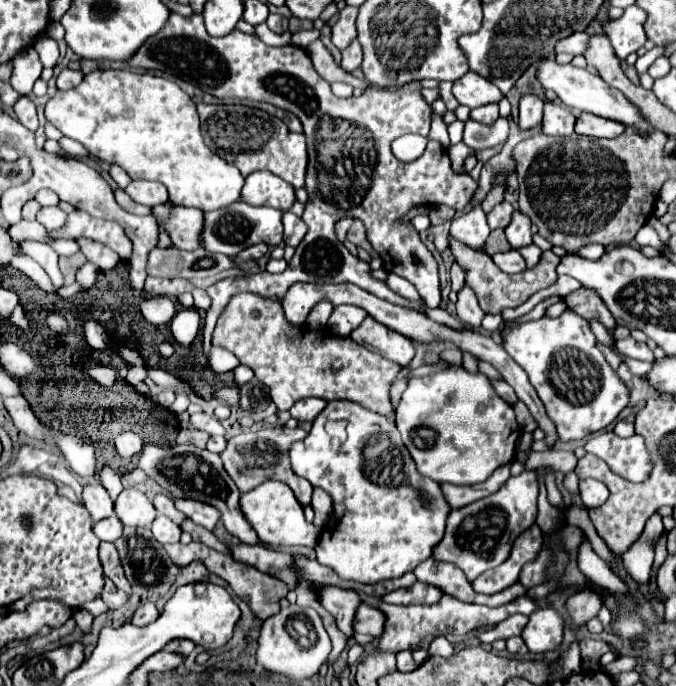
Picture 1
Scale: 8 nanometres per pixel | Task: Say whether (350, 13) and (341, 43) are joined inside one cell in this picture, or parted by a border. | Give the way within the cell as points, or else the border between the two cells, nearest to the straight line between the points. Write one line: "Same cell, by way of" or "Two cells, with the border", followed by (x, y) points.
Same cell, by way of (349, 28)

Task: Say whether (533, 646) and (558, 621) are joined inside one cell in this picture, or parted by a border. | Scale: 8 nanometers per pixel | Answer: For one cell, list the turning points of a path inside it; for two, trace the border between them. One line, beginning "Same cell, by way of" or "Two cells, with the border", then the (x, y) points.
Same cell, by way of (537, 636)

